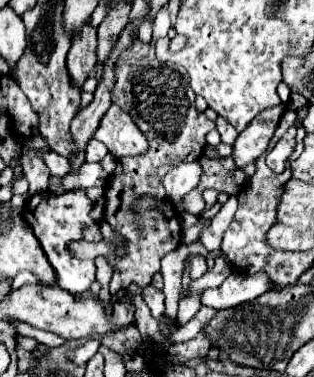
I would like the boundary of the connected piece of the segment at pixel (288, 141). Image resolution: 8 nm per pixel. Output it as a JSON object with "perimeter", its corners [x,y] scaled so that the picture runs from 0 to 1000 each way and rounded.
{"perimeter":[[[946,329],[927,334],[927,340],[901,355],[901,366],[876,382],[876,393],[850,408],[850,435],[863,435],[876,456],[908,451],[908,440],[914,440],[914,419],[920,419],[920,408],[933,403],[939,350],[946,350]]]}

